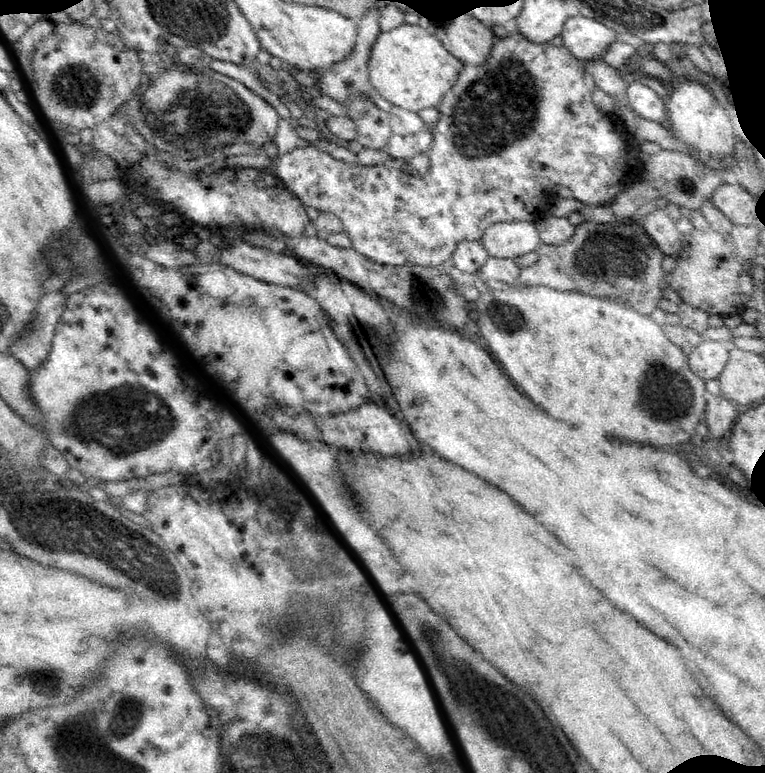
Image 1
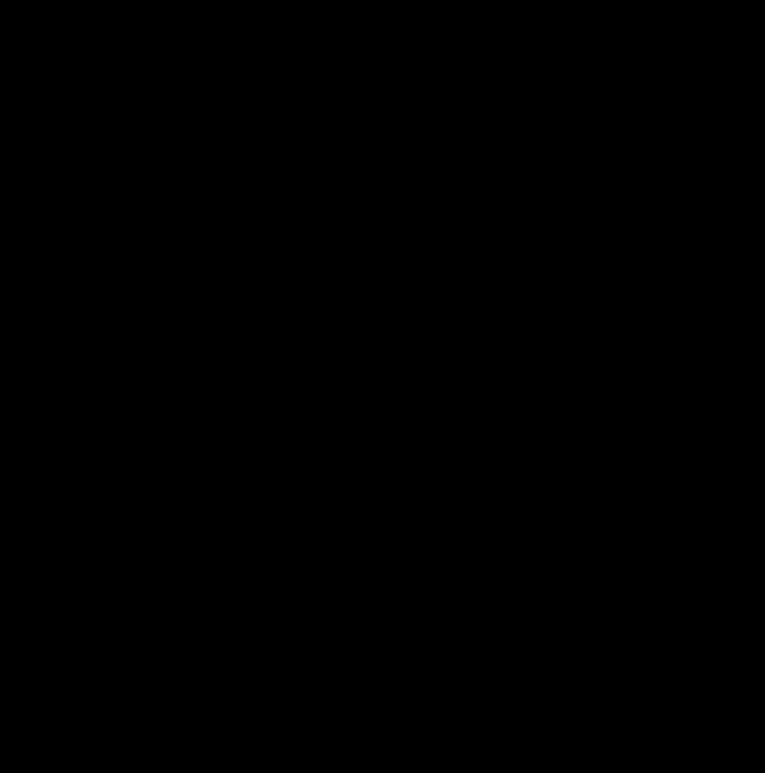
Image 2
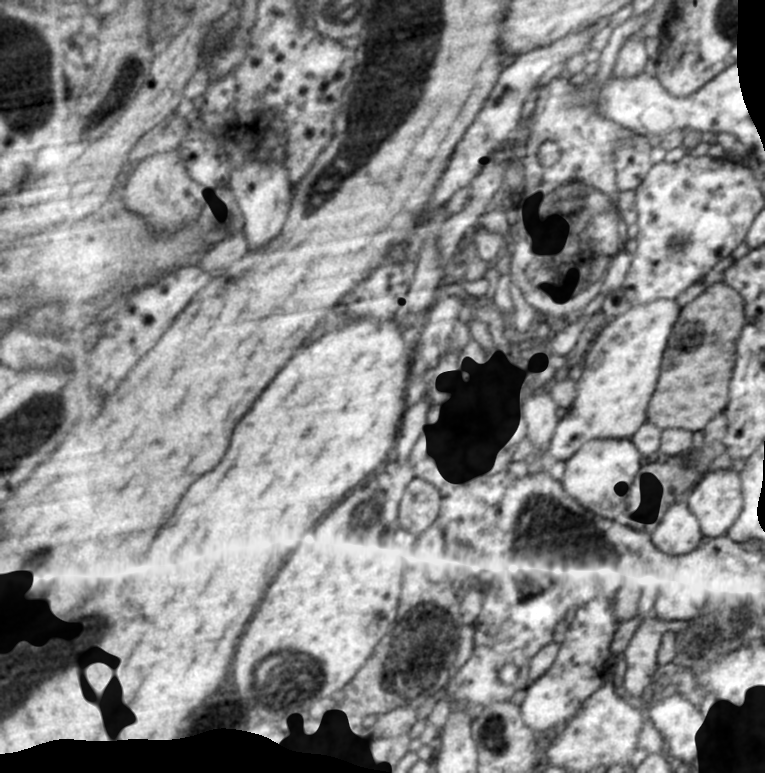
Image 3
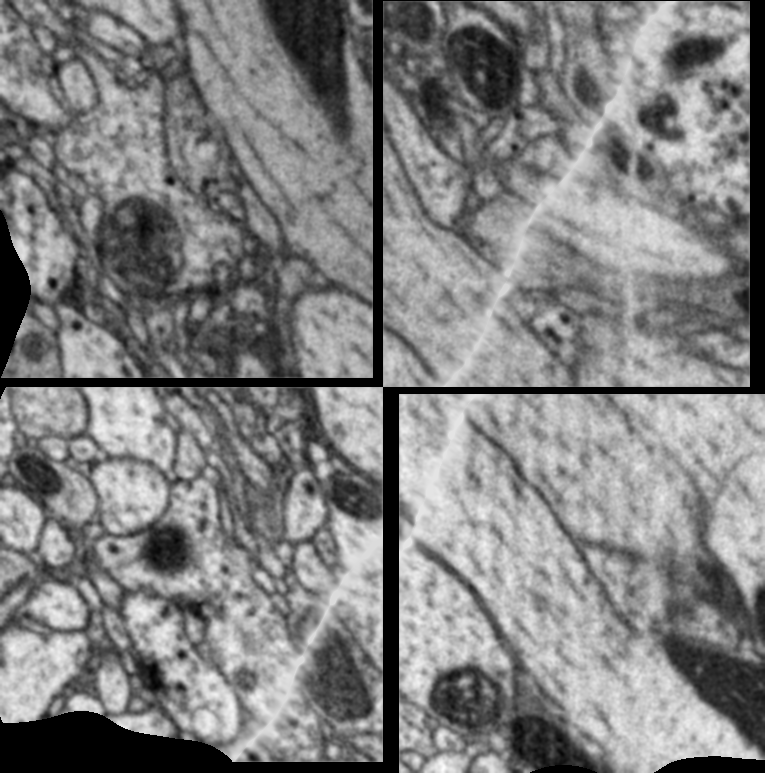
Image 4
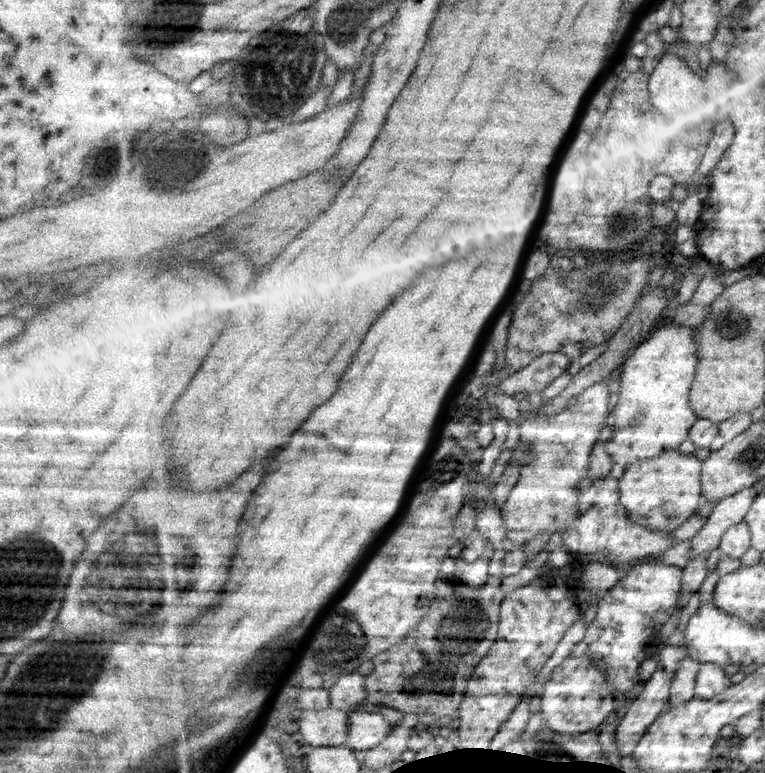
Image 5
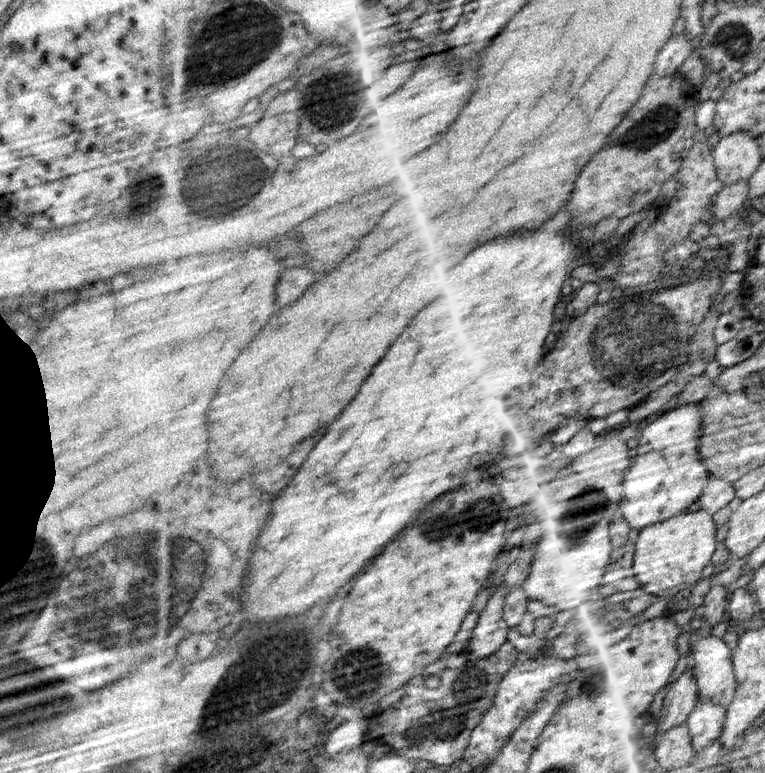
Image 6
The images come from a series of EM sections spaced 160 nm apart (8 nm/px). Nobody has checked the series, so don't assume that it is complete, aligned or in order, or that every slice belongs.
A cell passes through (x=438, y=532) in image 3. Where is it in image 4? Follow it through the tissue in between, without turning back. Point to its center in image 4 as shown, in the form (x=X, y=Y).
(x=313, y=575)

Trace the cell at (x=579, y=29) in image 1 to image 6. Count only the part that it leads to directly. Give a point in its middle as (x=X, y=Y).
(x=675, y=750)

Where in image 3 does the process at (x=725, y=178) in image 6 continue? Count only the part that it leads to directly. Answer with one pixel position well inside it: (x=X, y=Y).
(x=633, y=60)

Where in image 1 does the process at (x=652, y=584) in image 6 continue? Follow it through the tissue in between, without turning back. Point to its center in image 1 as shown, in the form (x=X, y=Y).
(x=410, y=66)

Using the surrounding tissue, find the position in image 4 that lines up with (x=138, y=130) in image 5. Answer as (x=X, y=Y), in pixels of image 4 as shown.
(x=618, y=152)

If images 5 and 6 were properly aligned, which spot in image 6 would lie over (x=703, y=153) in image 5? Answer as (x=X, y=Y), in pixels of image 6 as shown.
(x=750, y=217)

